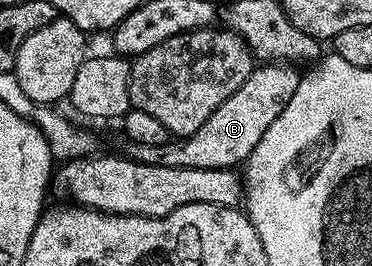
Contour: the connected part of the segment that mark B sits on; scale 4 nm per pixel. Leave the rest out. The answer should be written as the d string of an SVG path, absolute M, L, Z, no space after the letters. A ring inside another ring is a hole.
M291 64L256 65L249 80L245 80L245 84L241 84L241 88L237 88L237 92L233 92L233 96L229 96L229 100L225 100L225 104L221 104L221 108L217 108L217 112L213 112L213 116L209 116L209 120L205 120L205 124L201 124L201 128L197 128L189 138L169 140L164 146L132 145L130 157L145 164L181 168L230 170L242 167L247 157L258 148L269 124L273 124L273 120L285 112L285 104L293 100L293 92L297 92L301 77L300 71L295 70L298 69Z

